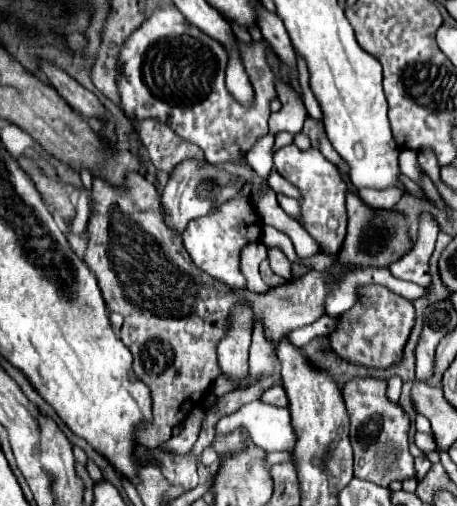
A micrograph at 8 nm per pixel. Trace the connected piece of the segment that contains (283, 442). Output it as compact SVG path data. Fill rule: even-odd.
M258 401L246 403L236 413L216 423L216 435L230 435L236 427L246 427L254 443L266 451L292 451L298 441L288 407L274 407Z

